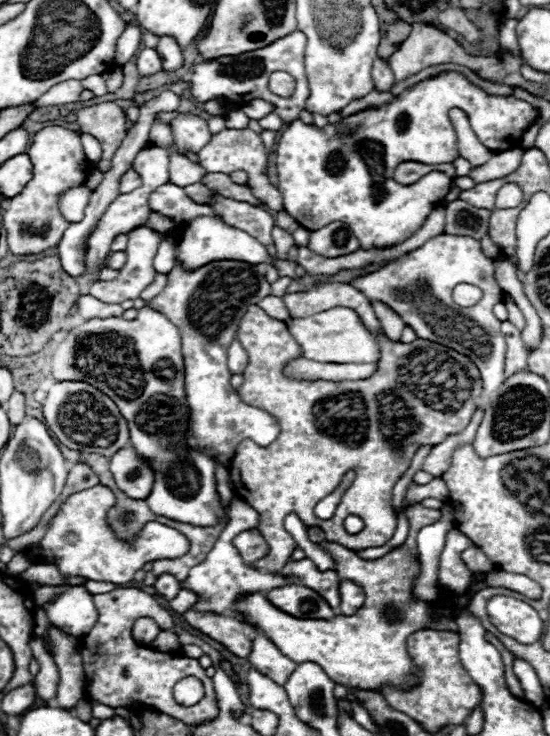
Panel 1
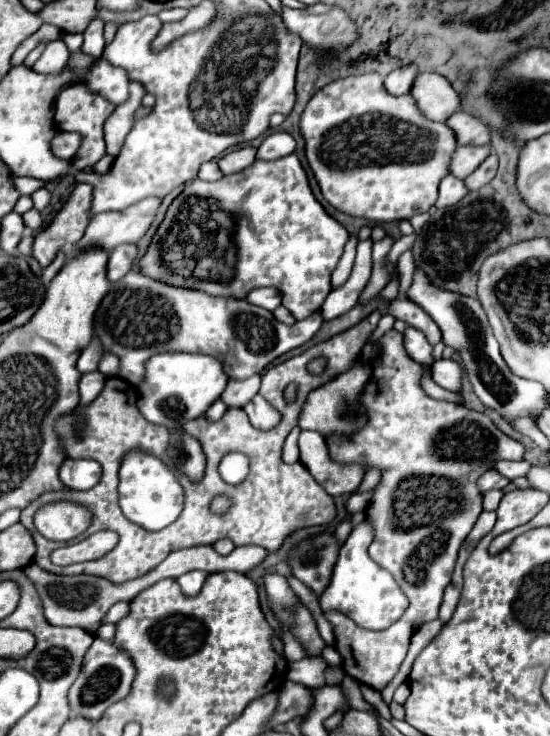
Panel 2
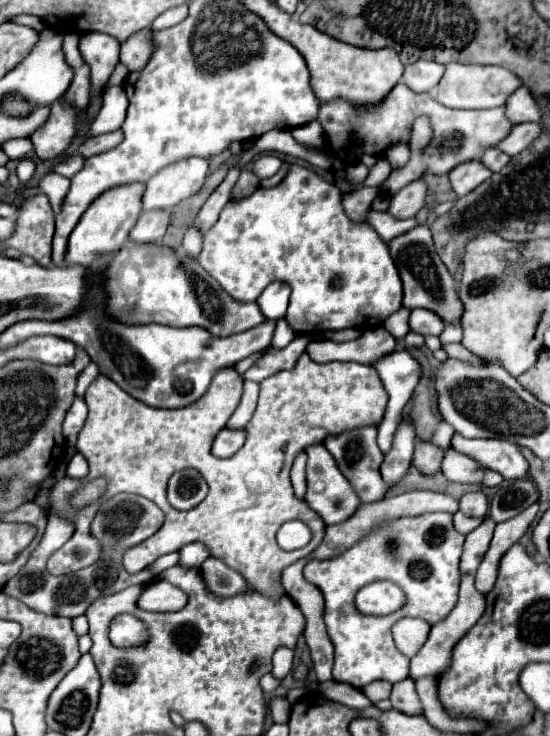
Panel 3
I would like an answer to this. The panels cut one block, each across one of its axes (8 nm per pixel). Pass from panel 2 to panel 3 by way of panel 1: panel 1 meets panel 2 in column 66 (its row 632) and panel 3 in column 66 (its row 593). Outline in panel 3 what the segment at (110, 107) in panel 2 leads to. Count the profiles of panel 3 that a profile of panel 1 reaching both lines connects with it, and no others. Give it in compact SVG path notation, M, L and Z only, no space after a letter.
M56 100L52 104L52 114L46 120L46 126L40 126L32 136L32 144L36 154L42 160L50 160L58 156L76 134L76 110L62 104L62 100Z

